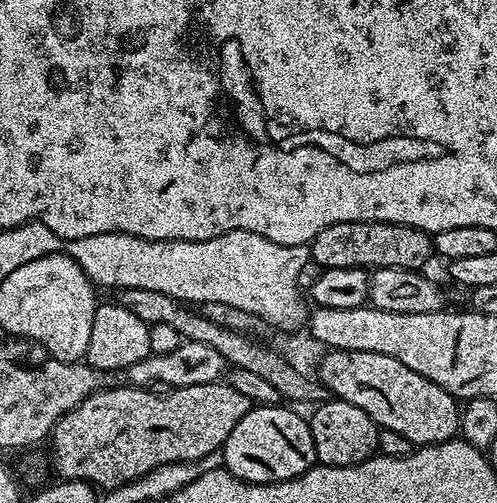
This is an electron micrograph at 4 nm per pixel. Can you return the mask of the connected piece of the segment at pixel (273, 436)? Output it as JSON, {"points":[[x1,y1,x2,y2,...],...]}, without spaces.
{"points":[[258,404,243,415,235,429,228,435,223,446,223,465,231,476,245,481,248,485,271,485,274,481,290,481,306,473,318,464,315,443,311,439,308,420,289,409,284,404]]}

